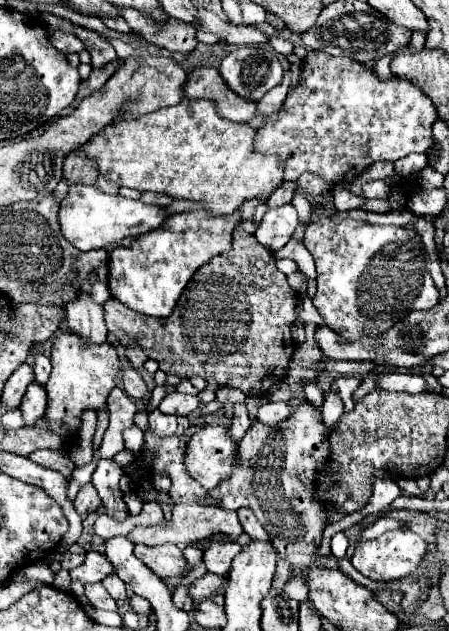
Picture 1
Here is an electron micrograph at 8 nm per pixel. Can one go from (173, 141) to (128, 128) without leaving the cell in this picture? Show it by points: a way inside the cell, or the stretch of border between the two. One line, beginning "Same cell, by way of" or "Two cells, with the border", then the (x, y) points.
Same cell, by way of (147, 145)

